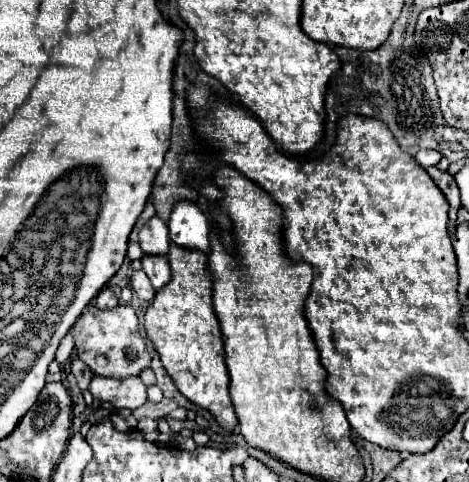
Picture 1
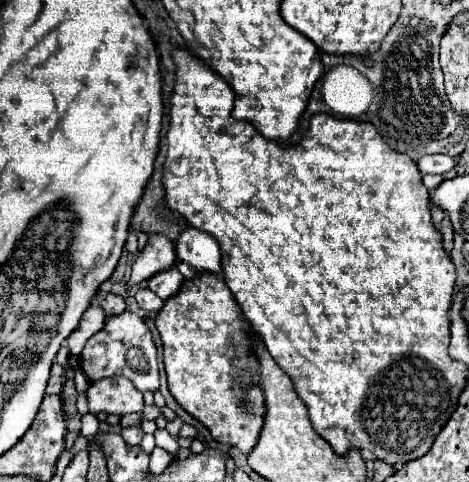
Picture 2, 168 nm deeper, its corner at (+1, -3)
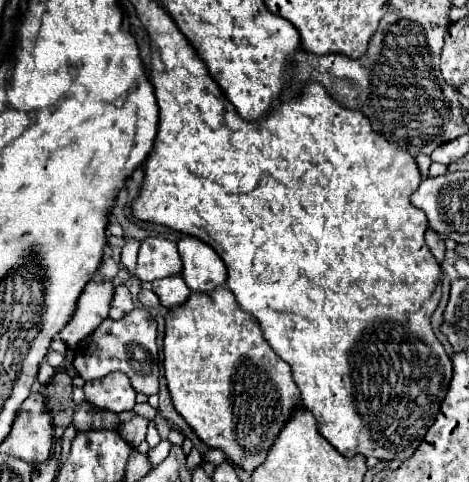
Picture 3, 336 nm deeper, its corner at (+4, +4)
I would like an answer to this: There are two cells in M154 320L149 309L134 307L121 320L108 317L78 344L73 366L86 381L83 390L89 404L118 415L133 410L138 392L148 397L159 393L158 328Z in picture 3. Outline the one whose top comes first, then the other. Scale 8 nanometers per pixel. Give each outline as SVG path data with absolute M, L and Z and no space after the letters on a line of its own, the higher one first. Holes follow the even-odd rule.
M135 308L121 320L108 319L87 336L75 349L76 357L73 366L77 374L85 381L104 378L107 374L120 371L129 378L136 393L146 394L150 397L159 393L159 360L157 323L151 311L144 308Z
M120 371L107 374L104 378L86 381L83 390L89 404L98 409L111 410L117 415L133 410L137 404L137 393L129 378Z

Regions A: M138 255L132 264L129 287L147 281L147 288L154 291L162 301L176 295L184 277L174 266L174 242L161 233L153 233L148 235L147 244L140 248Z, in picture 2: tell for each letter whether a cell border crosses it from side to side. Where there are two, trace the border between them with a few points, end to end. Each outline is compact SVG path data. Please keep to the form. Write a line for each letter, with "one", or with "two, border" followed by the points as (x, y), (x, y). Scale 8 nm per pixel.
A: two, border (174, 266), (159, 270), (147, 281)

